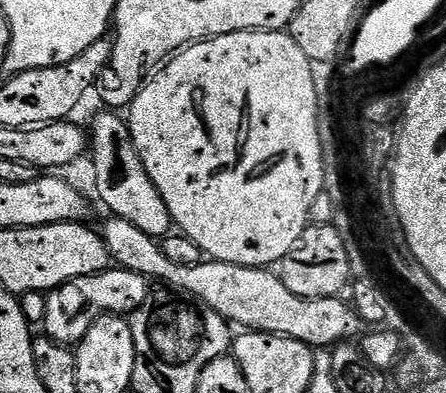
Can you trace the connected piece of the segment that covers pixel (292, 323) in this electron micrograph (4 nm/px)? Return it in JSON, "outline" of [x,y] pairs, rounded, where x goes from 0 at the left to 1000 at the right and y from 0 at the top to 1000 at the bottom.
{"outline":[[[265,555],[242,562],[226,580],[226,598],[251,664],[265,679],[316,697],[339,718],[359,712],[395,746],[419,743],[439,753],[502,814],[520,827],[538,824],[538,837],[646,855],[666,870],[684,870],[702,891],[740,888],[762,870],[785,868],[796,852],[803,858],[816,842],[818,824],[803,794],[769,758],[740,753],[686,763],[639,728],[632,700],[617,695],[614,702],[608,695],[614,690],[599,682],[543,682],[471,656],[442,677],[397,677],[397,667],[386,667],[370,646],[363,618],[350,603],[325,595],[325,585],[307,585],[298,565]]]}

